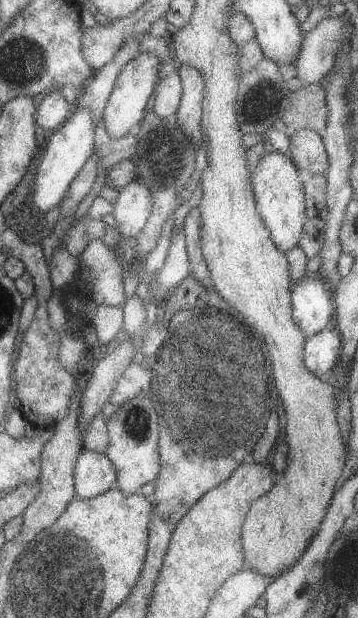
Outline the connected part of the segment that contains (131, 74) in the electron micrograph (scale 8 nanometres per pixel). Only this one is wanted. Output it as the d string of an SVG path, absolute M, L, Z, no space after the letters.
M139 54L137 58L127 62L125 68L119 72L119 76L115 80L115 88L111 90L111 94L105 102L105 108L101 112L101 124L105 128L105 134L111 140L119 140L119 138L127 136L129 128L143 120L143 116L147 112L147 100L149 100L151 92L155 92L155 84L159 80L159 70L161 70L161 62L153 54Z

